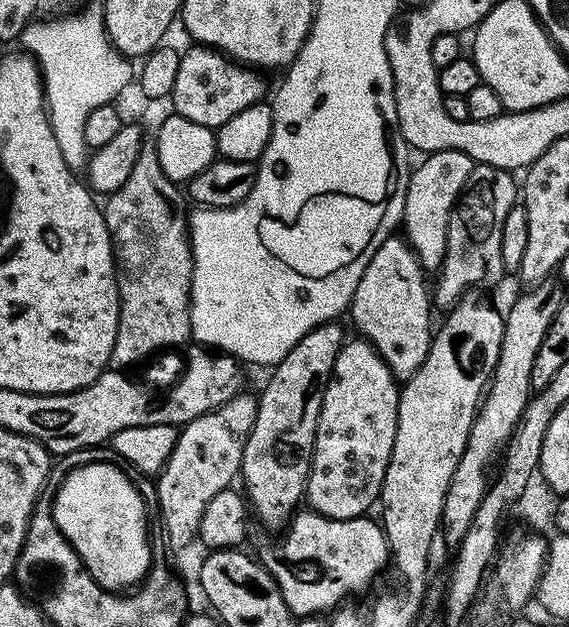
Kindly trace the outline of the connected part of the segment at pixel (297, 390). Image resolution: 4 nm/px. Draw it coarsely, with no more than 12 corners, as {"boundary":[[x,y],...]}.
{"boundary":[[311,329],[258,393],[240,477],[285,530],[306,497],[324,388],[346,340]]}

